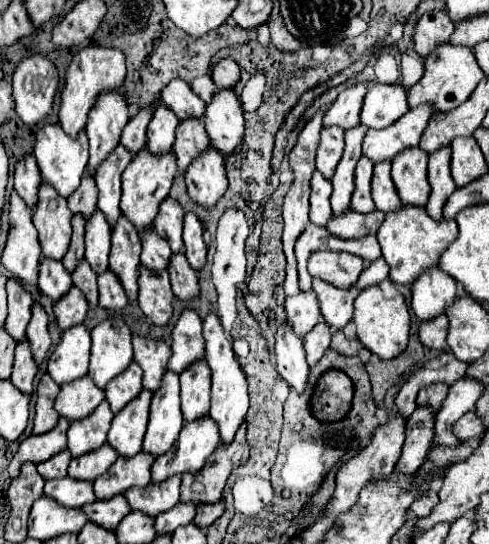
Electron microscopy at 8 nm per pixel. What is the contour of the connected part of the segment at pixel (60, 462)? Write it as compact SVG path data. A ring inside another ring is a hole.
M64 450L56 456L52 456L50 460L38 464L38 472L44 480L52 480L52 478L64 478L66 476L66 470L68 470L68 464L70 464L70 452Z

